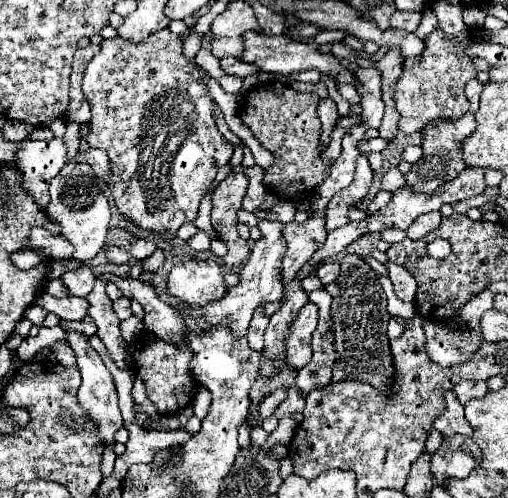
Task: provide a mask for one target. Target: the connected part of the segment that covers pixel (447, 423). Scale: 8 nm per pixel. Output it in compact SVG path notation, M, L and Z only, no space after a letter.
M447 391L447 393L445 393L445 411L435 419L433 427L435 427L437 431L441 431L443 435L445 435L445 433L461 433L461 435L471 437L473 429L471 429L471 425L465 421L463 405L461 405L459 399L455 397L455 391Z

